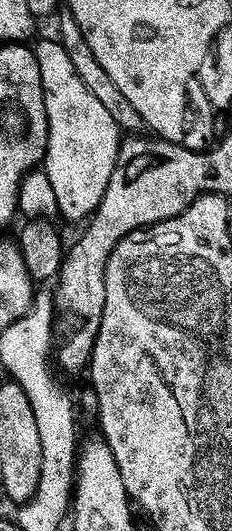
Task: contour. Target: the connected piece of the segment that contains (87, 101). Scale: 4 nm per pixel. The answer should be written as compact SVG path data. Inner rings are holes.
M63 51L56 53L52 59L52 70L47 70L46 82L42 84L45 115L48 119L48 143L42 164L46 173L31 171L22 178L22 186L18 188L18 208L23 214L30 213L26 215L34 219L53 218L53 213L58 209L68 221L78 221L82 218L85 220L97 209L107 189L108 179L111 178L118 154L120 130L108 114L108 110L78 77L68 55Z

